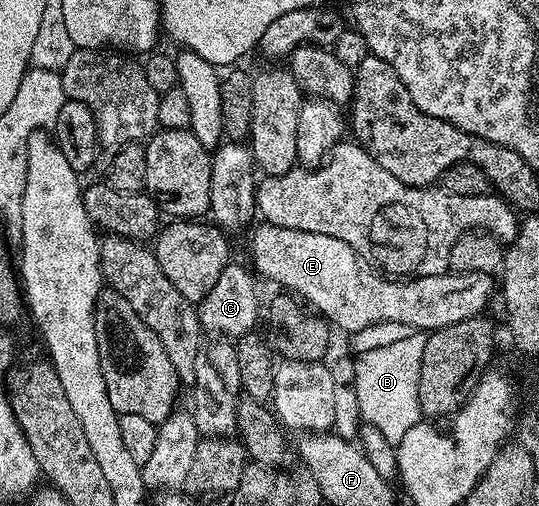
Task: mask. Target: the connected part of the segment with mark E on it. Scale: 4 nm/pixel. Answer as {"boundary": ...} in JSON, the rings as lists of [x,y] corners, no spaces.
{"boundary":[[[266,220],[260,223],[260,226],[251,234],[252,263],[250,262],[250,265],[254,273],[264,274],[269,281],[280,282],[285,289],[300,294],[311,305],[308,307],[326,319],[336,331],[354,332],[374,322],[409,324],[412,331],[440,330],[466,318],[480,317],[486,311],[489,300],[497,294],[496,279],[485,272],[469,272],[468,274],[448,272],[437,276],[408,277],[406,281],[396,280],[372,268],[356,250],[349,244],[345,244],[345,240],[337,240],[337,236],[321,236],[317,232],[281,228]]]}

